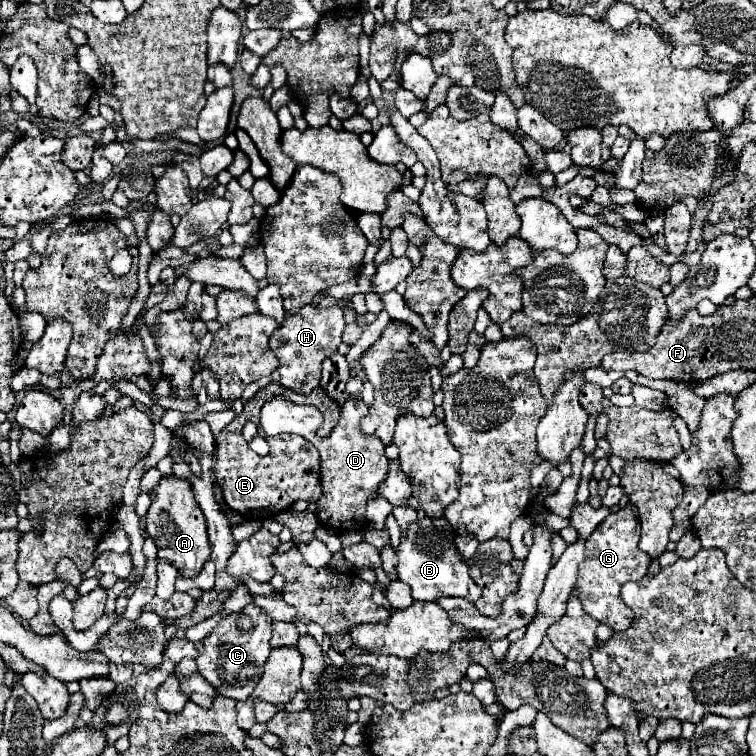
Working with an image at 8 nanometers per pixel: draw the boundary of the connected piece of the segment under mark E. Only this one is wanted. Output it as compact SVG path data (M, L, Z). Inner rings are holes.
M272 382L270 388L262 388L254 398L244 404L244 412L238 414L220 434L214 436L216 444L216 466L214 474L216 480L222 484L224 502L230 510L238 512L246 520L262 520L276 516L282 510L288 510L296 500L318 502L322 496L322 486L318 478L318 450L312 442L295 434L279 435L276 438L266 438L270 444L270 452L266 456L258 456L252 452L242 438L244 422L252 420L256 426L258 422L258 404L266 402L268 396L282 394L282 386Z

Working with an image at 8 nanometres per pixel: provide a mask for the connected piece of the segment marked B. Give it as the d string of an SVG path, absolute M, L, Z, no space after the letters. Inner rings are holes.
M424 516L422 520L412 522L400 536L400 546L396 550L398 580L406 582L412 588L412 598L420 602L434 602L442 596L460 596L470 602L478 600L480 588L468 574L466 562L460 558L456 548L456 534L448 520Z

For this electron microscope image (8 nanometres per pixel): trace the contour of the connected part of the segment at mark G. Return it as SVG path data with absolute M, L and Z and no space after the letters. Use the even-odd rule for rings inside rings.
M630 504L614 514L610 514L586 540L586 560L580 564L578 572L578 598L584 612L612 630L626 630L632 622L632 612L620 596L620 588L630 580L642 580L648 574L652 558L638 548L640 542L640 520L636 508Z

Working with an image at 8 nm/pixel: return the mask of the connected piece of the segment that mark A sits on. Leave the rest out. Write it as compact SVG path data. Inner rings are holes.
M174 474L160 478L158 486L152 490L152 504L146 514L146 532L158 548L158 558L170 560L184 576L196 576L210 558L206 520L194 498L190 480L186 478L176 478Z

